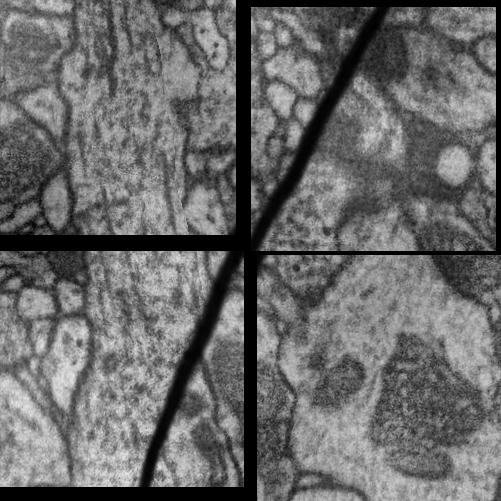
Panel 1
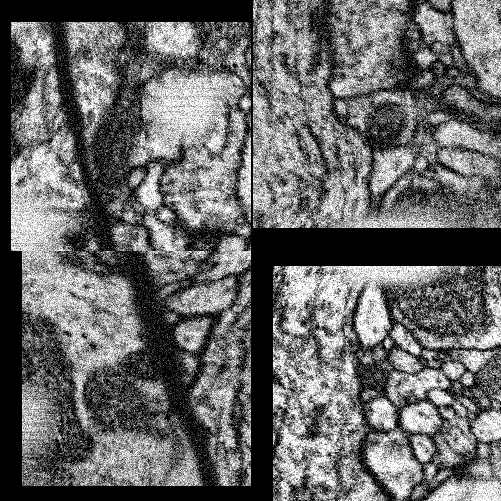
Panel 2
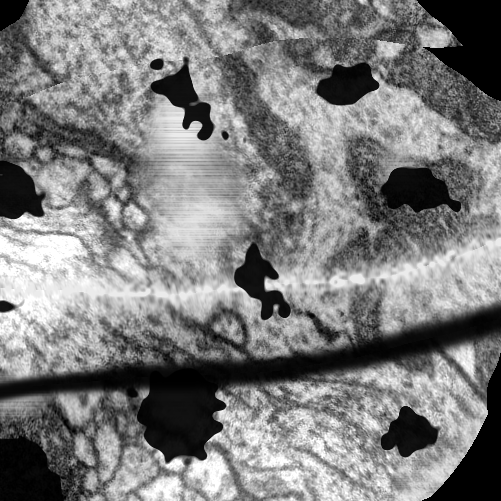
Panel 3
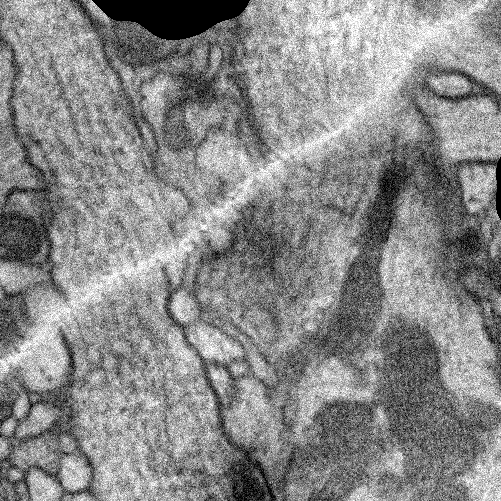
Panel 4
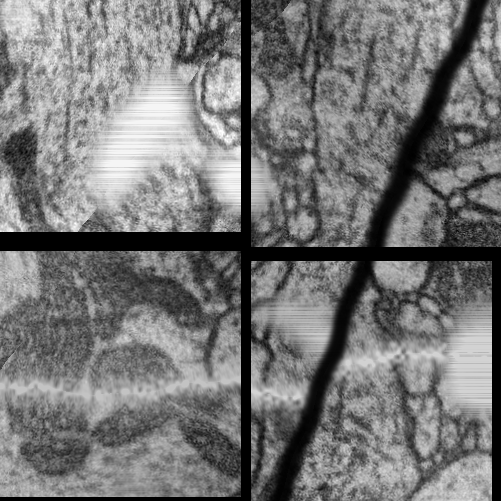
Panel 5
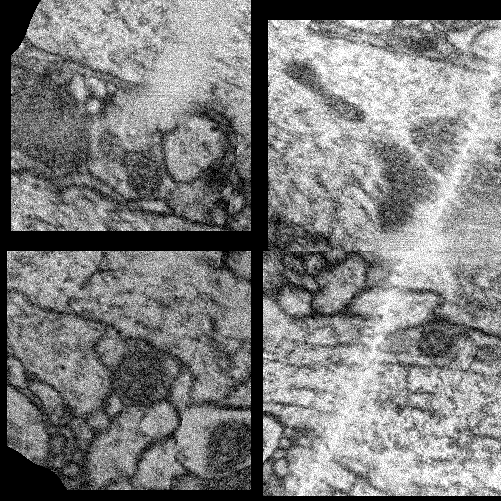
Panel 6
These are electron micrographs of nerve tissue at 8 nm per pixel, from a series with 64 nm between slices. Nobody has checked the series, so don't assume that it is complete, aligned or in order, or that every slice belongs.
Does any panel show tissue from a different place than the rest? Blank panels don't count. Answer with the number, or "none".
none

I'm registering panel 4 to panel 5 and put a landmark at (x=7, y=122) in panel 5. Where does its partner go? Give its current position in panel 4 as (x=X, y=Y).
(x=412, y=148)

